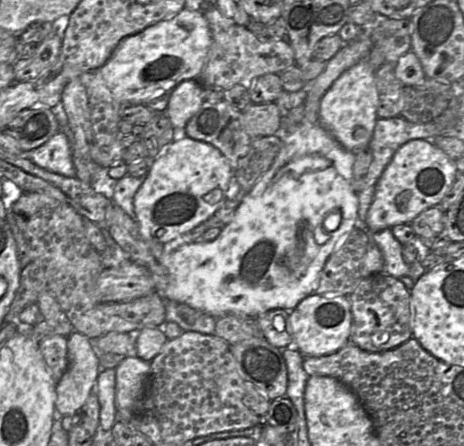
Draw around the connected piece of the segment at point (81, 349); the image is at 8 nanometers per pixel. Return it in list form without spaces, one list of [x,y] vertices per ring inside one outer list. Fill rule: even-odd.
[[[78,331],[68,336],[67,360],[67,369],[55,387],[55,408],[63,416],[82,408],[99,374],[99,360],[90,339]]]

